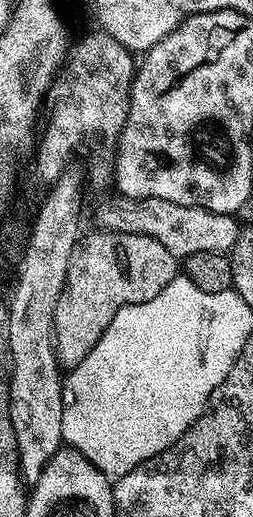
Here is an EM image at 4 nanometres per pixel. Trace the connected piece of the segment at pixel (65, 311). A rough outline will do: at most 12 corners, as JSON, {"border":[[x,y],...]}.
{"border":[[155,238],[78,243],[55,302],[57,363],[74,368],[132,304],[179,275]]}

